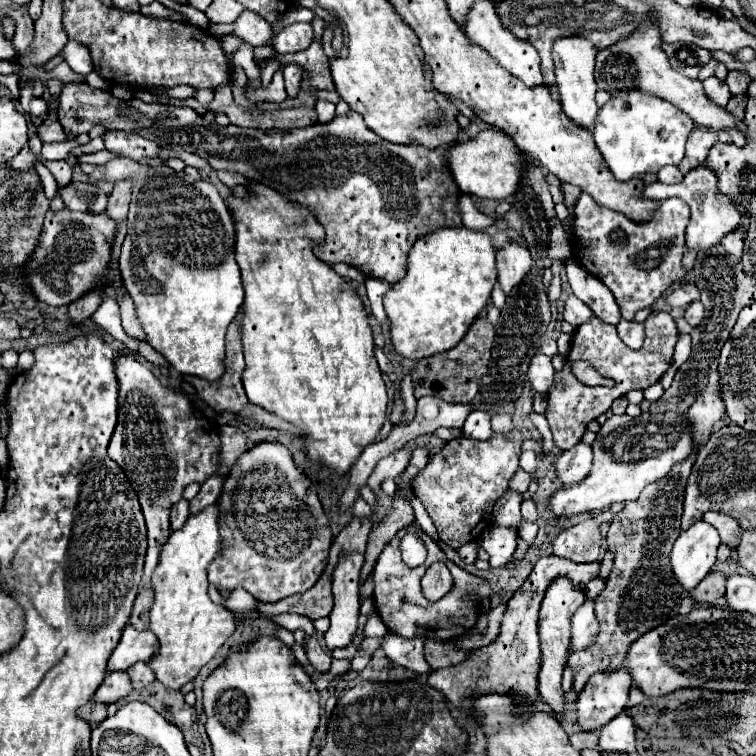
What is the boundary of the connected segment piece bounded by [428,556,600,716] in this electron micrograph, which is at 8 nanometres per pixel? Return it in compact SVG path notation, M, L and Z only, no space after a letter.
M546 556L540 558L526 578L526 582L516 590L516 594L508 600L500 634L482 648L476 648L470 652L470 658L466 662L458 662L448 668L432 670L428 674L428 684L438 688L452 706L456 706L464 716L470 716L472 702L476 696L482 696L486 692L496 694L508 694L514 702L514 714L516 716L528 716L530 710L540 708L540 694L538 694L538 672L540 672L540 642L538 642L538 610L540 602L544 598L548 580L556 576L568 576L574 584L580 584L580 588L586 586L586 582L600 572L600 562L592 564L576 564L572 560L564 560L558 556Z

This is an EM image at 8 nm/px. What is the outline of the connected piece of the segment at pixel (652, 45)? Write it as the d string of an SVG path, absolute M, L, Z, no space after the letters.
M650 10L648 14L644 14L644 22L638 24L638 28L630 36L620 38L616 44L596 54L594 78L596 78L598 88L606 90L610 96L624 96L632 90L660 96L672 102L674 106L678 106L682 112L686 112L698 126L710 126L714 130L738 128L744 132L744 122L736 122L734 116L728 114L724 108L716 108L716 104L708 104L708 98L704 96L704 90L700 88L702 84L700 80L690 80L684 74L670 68L668 56L662 50L662 34L658 28L656 10Z

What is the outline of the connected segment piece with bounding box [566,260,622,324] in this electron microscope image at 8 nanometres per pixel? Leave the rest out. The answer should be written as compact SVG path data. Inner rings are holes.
M568 260L566 262L568 282L572 286L572 292L576 298L580 298L584 304L590 306L590 310L608 324L620 322L620 308L616 304L616 298L612 296L610 288L602 284L596 276L592 276L588 270L584 270L578 262Z

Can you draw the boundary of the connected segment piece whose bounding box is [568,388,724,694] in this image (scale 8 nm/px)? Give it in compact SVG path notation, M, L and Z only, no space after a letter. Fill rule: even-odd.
M706 388L688 410L688 422L692 428L692 454L680 464L674 464L674 468L662 480L646 486L636 500L624 502L624 508L614 514L610 530L606 534L608 550L614 552L614 566L606 580L606 588L596 598L596 618L600 622L600 632L588 648L572 652L568 658L568 666L574 670L576 694L580 694L592 674L604 670L618 670L628 652L628 644L678 614L680 600L686 596L686 592L680 590L680 584L676 584L676 580L672 580L672 572L668 572L668 552L682 532L680 516L684 488L694 466L696 452L708 440L714 430L714 424L722 416L724 402L720 394L710 392Z

